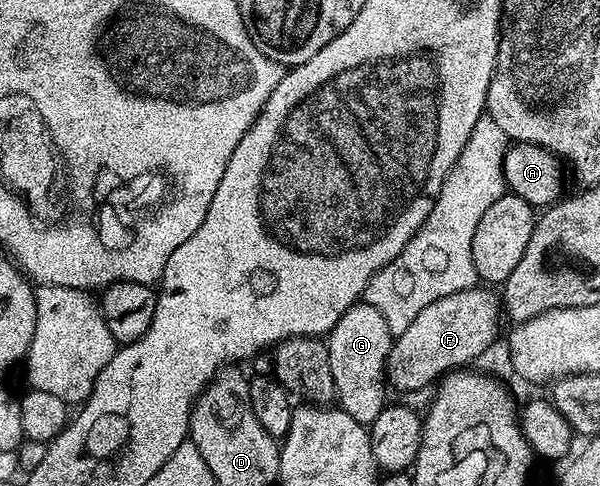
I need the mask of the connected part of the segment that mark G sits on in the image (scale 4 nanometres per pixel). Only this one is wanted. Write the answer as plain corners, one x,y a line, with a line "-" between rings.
363,301
351,306
326,337
337,404
350,417
367,427
377,419
387,402
386,368
393,338
382,313

